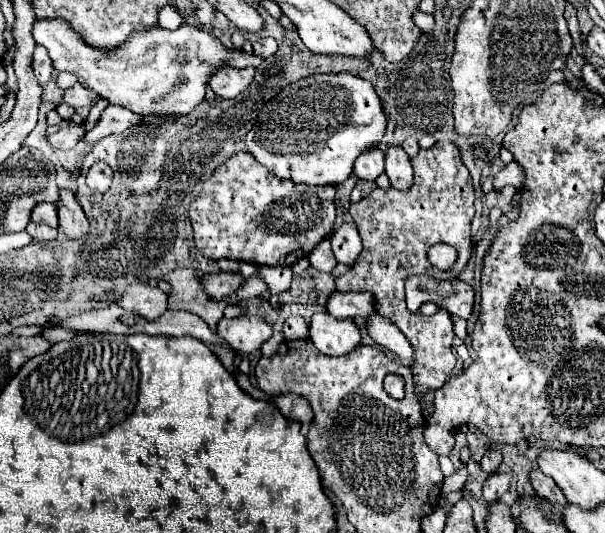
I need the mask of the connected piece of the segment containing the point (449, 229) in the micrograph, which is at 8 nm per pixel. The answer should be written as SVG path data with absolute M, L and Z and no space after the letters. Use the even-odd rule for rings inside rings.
M449 139L437 141L431 149L421 149L419 155L411 159L411 165L413 187L409 187L409 191L377 187L369 193L369 197L353 203L349 213L357 223L363 244L359 263L355 263L357 291L373 293L377 297L377 313L393 321L393 325L397 325L413 345L415 363L411 371L415 377L415 391L423 395L427 389L443 387L451 377L451 371L455 367L455 357L451 353L455 327L451 313L445 309L439 309L433 317L411 313L405 303L403 285L411 275L453 279L465 269L471 257L471 219L475 215L475 189L471 185L467 167L461 163L459 147ZM439 241L447 241L459 251L457 263L451 271L433 271L433 267L427 263L427 249Z

